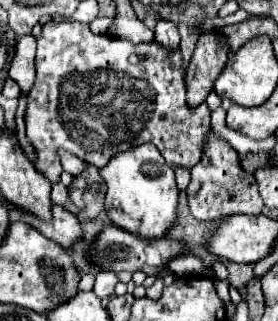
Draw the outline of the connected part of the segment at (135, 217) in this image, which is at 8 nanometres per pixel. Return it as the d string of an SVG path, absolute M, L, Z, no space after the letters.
M143 144L119 152L105 168L101 168L101 178L107 188L105 212L117 228L143 240L153 240L163 238L175 226L179 204L175 172L171 166L167 166L153 144Z

